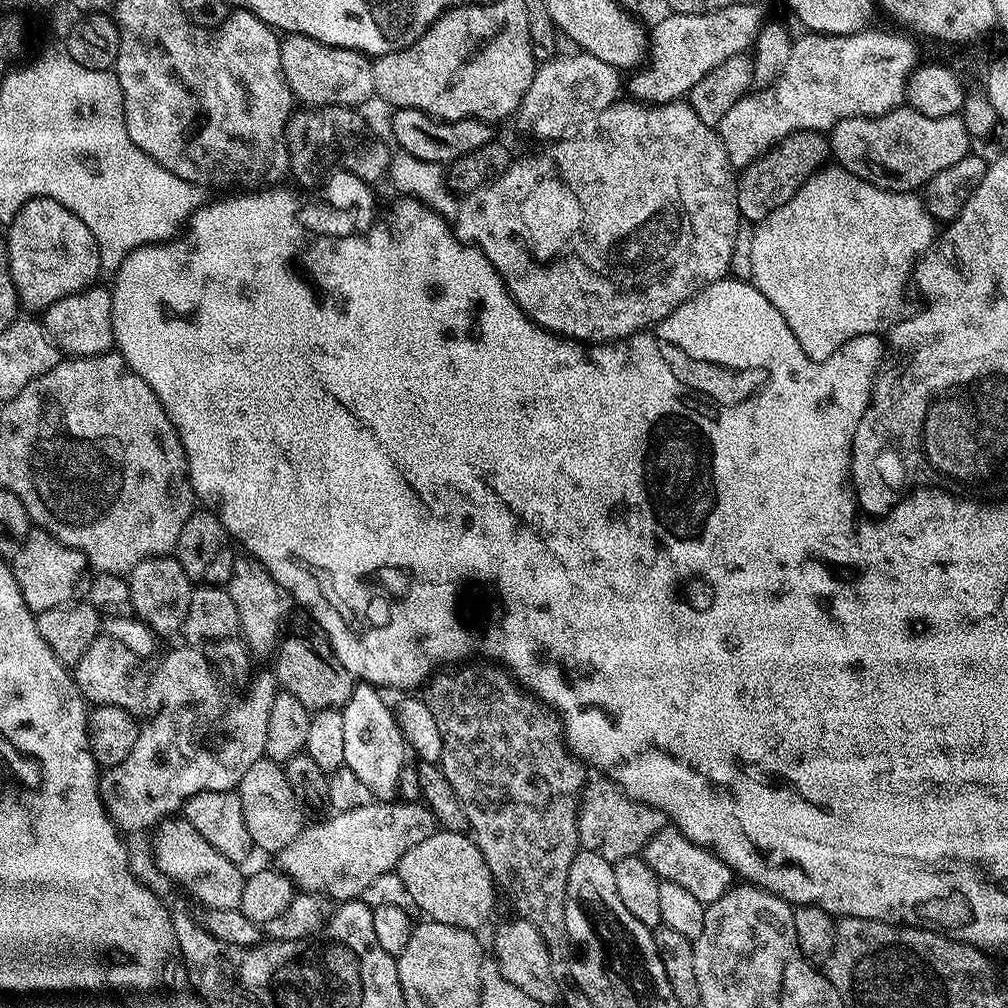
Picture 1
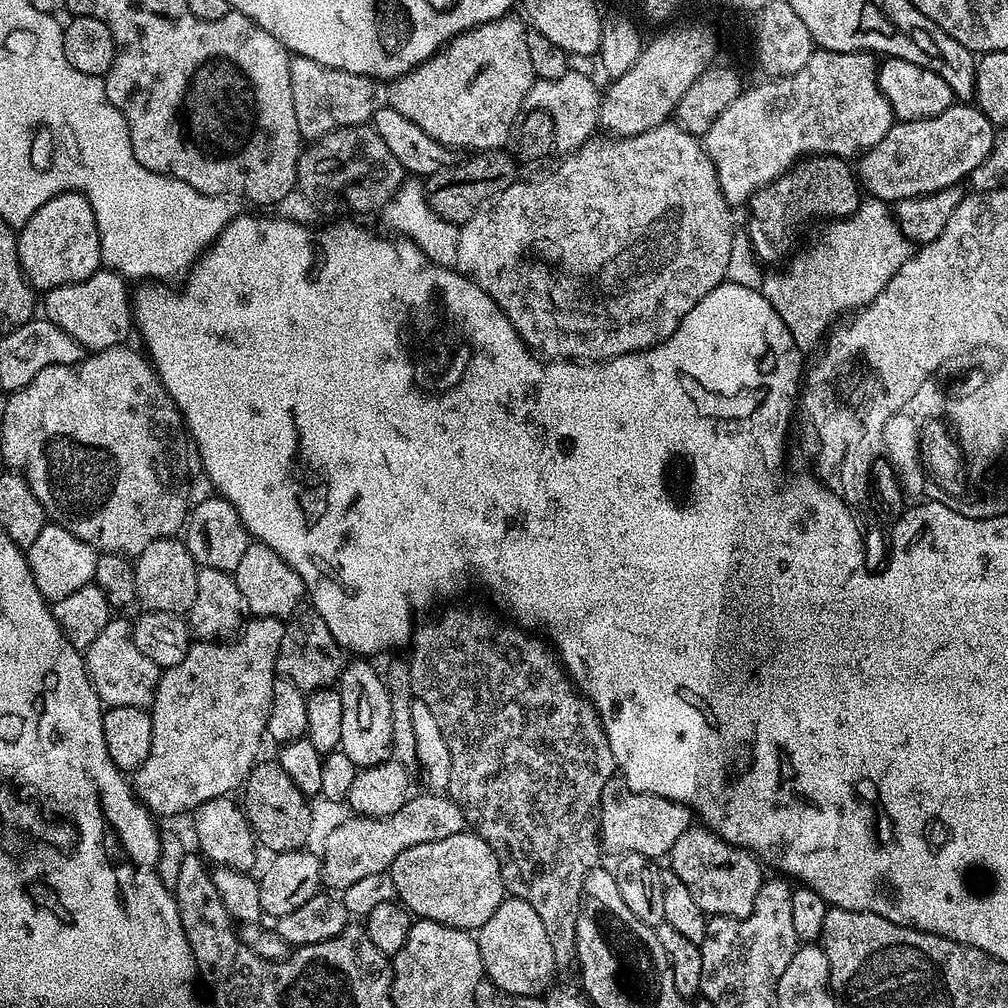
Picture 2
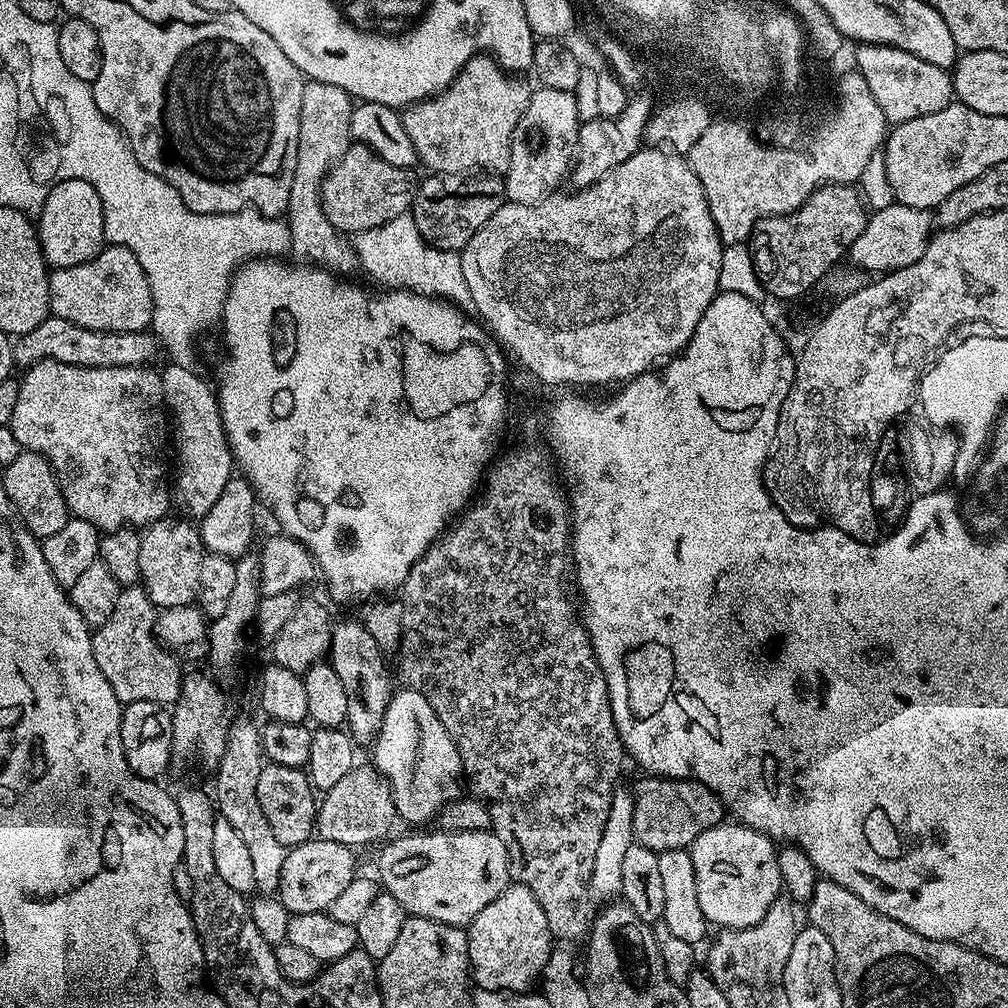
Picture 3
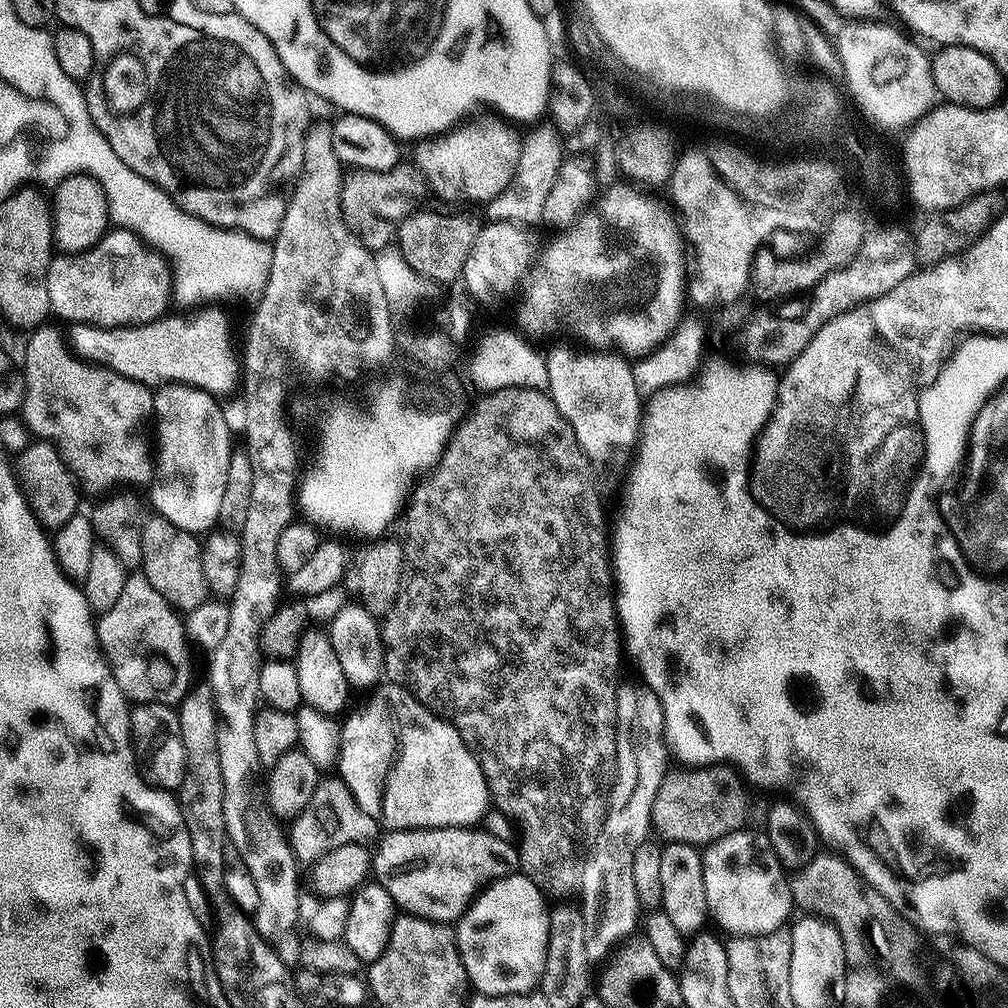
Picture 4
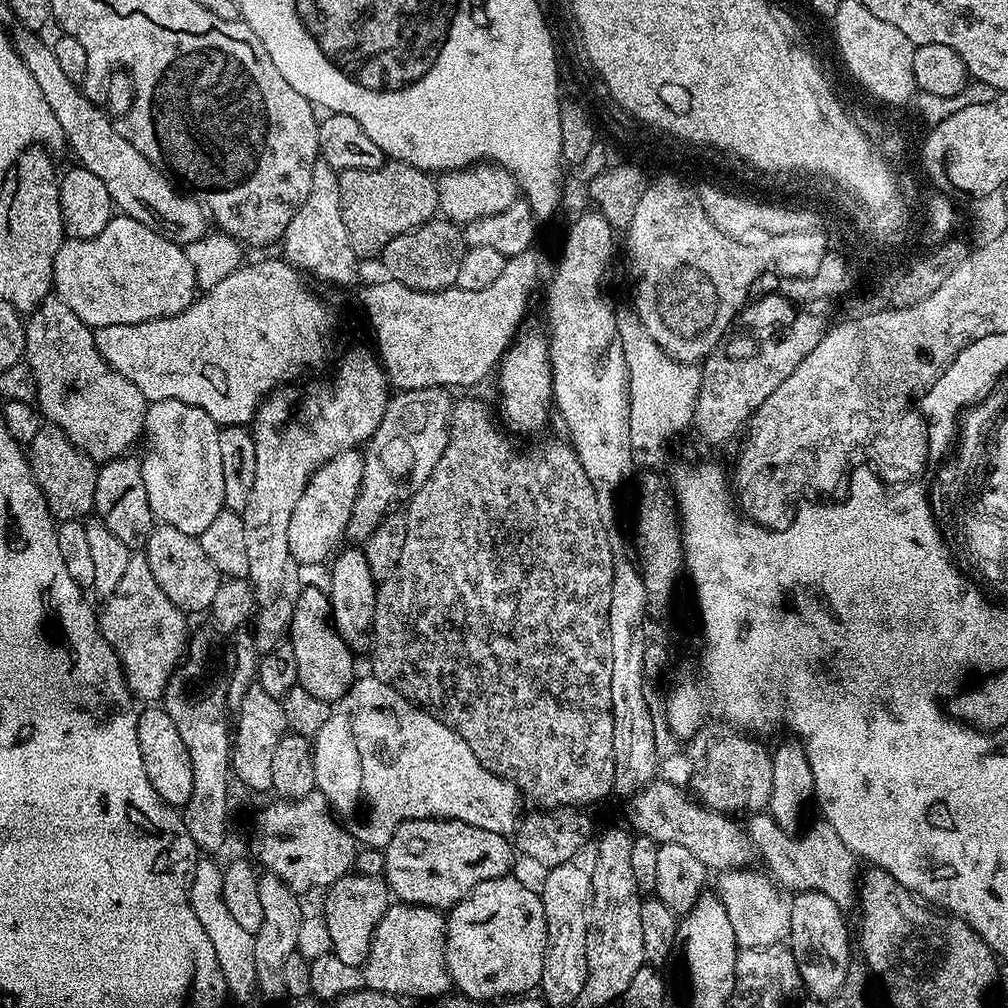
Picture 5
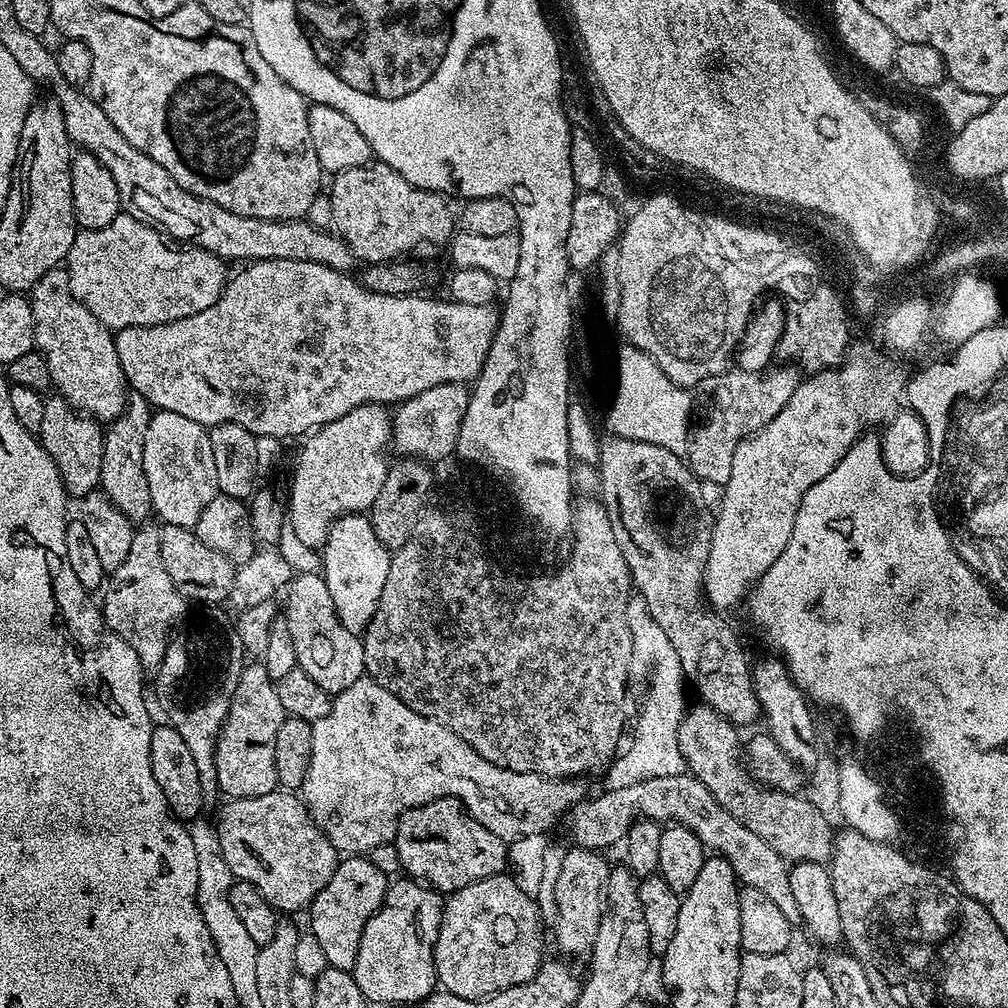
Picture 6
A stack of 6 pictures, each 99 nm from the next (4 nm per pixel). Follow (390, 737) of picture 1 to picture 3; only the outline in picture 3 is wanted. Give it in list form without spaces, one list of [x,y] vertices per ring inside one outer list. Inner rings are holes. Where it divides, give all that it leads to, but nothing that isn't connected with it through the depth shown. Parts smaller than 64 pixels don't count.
[[[337,623],[333,627],[330,663],[338,678],[342,678],[342,687],[346,690],[347,731],[360,746],[371,745],[377,739],[386,706],[394,695],[394,688],[388,685],[388,668],[384,660],[385,653],[381,652],[378,642],[368,633],[363,623]]]

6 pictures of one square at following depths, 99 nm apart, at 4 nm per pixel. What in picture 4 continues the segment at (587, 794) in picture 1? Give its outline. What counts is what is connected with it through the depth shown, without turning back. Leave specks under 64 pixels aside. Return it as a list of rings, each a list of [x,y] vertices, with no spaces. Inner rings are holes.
[[[710,764],[696,767],[680,766],[677,769],[677,772],[665,772],[660,789],[652,799],[652,826],[655,835],[661,836],[661,841],[707,846],[726,834],[741,831],[747,825],[744,823],[748,820],[748,812],[740,808],[744,804],[746,784],[735,768],[727,764]]]

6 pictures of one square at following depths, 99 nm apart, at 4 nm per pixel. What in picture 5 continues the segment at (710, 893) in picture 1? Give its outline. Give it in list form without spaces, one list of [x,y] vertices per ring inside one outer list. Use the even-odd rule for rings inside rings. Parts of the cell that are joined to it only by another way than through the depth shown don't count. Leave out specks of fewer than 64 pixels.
[[[743,866],[719,873],[718,895],[726,906],[726,914],[730,914],[730,926],[734,926],[737,945],[740,948],[769,948],[784,944],[792,934],[792,905],[789,897],[763,871],[751,870],[751,867]]]

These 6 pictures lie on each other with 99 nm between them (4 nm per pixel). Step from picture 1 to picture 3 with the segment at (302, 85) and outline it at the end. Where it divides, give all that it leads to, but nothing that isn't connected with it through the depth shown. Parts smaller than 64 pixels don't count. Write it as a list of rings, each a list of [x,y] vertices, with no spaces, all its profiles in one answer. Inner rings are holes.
[[[308,82],[304,85],[304,93],[302,94],[302,114],[300,115],[300,125],[298,126],[298,162],[294,166],[294,182],[290,186],[290,198],[288,199],[288,210],[286,213],[286,223],[288,225],[288,231],[290,233],[290,252],[293,252],[293,257],[299,258],[304,262],[311,262],[316,266],[323,266],[325,269],[333,270],[337,268],[338,271],[344,272],[348,267],[354,263],[354,255],[352,249],[349,247],[349,241],[341,236],[341,233],[336,231],[336,228],[330,224],[326,218],[326,214],[323,212],[323,206],[320,203],[320,184],[324,180],[324,175],[327,174],[328,169],[345,155],[346,149],[350,144],[350,133],[348,127],[350,126],[350,118],[354,109],[353,97],[348,95],[346,90],[342,90],[338,86],[330,86],[329,84],[318,84],[315,82]]]

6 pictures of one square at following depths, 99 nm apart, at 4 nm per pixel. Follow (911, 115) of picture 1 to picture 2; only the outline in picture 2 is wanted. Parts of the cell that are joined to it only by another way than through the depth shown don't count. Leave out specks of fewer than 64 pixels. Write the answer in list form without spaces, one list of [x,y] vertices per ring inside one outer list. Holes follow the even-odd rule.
[[[968,102],[953,103],[932,120],[893,123],[886,138],[859,157],[859,183],[869,197],[885,202],[909,200],[943,188],[957,187],[992,153],[992,146],[998,140],[995,131],[992,121],[979,107]]]

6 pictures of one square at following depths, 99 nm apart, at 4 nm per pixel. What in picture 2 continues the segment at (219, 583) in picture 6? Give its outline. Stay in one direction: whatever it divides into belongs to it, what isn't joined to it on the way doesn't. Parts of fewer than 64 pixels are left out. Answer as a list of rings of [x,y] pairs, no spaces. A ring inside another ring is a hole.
[[[183,539],[150,542],[150,546],[146,546],[146,550],[135,557],[134,563],[136,598],[141,609],[186,614],[190,606],[194,606],[194,594],[198,594],[198,565]]]

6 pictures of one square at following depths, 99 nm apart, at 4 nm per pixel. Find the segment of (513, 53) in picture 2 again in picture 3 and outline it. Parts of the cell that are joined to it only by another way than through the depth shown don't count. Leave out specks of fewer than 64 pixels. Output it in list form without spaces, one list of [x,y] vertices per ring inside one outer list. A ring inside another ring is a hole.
[[[491,55],[469,56],[462,70],[448,83],[443,92],[435,93],[426,100],[419,100],[416,104],[409,104],[403,109],[402,119],[406,134],[410,134],[410,142],[414,142],[417,161],[432,171],[429,173],[452,178],[455,172],[492,168],[495,164],[503,165],[507,161],[517,133],[518,118],[522,118],[530,95],[530,88],[512,76],[515,75],[505,71]]]

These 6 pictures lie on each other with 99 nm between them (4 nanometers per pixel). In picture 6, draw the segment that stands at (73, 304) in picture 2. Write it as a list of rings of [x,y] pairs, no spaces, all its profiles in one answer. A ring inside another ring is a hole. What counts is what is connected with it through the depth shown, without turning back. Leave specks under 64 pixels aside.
[[[121,214],[114,218],[114,222],[101,228],[77,231],[66,267],[73,292],[95,312],[99,320],[113,330],[169,324],[190,314],[198,314],[220,297],[226,283],[226,264],[221,257],[199,246],[173,246],[149,221],[136,214]]]

